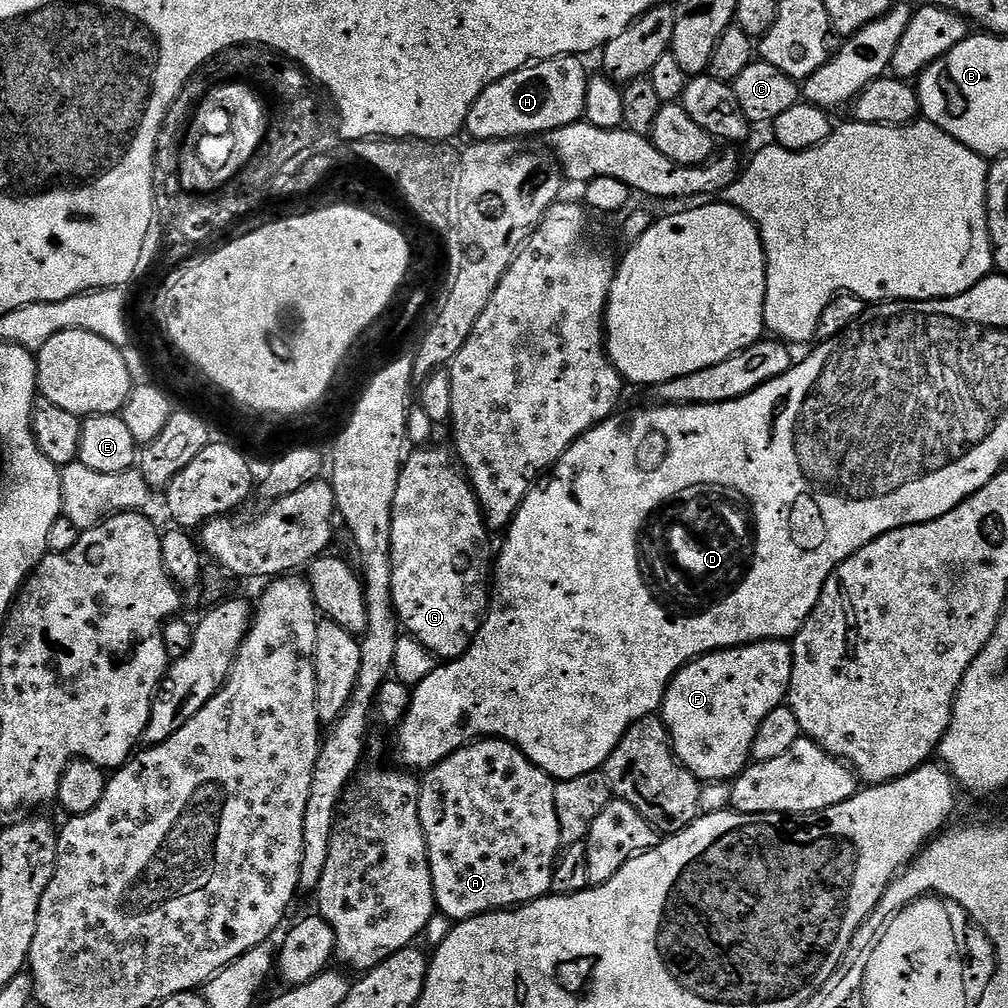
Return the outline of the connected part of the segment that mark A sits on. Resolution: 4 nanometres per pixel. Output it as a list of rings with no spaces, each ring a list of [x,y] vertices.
[[[495,738],[473,740],[423,773],[418,818],[426,834],[434,898],[441,917],[449,916],[452,922],[469,920],[488,912],[518,908],[553,891],[552,873],[562,852],[554,810],[556,786],[557,781],[534,766],[512,741]]]

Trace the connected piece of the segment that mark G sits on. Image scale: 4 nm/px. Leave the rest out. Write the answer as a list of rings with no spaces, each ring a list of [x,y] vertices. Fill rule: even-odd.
[[[420,446],[415,449],[416,452],[407,457],[404,463],[400,466],[400,477],[398,478],[398,490],[394,490],[394,506],[392,507],[392,607],[396,609],[396,617],[400,619],[403,631],[409,636],[413,636],[418,642],[422,642],[422,646],[426,646],[426,650],[430,650],[432,655],[439,658],[441,661],[447,662],[456,660],[464,651],[474,642],[474,638],[479,634],[480,628],[484,625],[484,618],[488,614],[488,605],[490,603],[490,577],[494,572],[494,548],[488,545],[488,535],[490,529],[484,522],[484,514],[480,510],[480,504],[476,500],[476,492],[472,489],[471,484],[468,482],[467,476],[463,471],[454,463],[454,456],[451,451],[448,452],[444,448],[436,448],[437,446]]]

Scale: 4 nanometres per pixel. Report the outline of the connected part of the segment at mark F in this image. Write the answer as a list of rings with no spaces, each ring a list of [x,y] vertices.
[[[757,640],[754,644],[741,644],[739,648],[721,648],[719,652],[708,652],[705,656],[699,656],[691,660],[685,668],[677,672],[676,677],[668,683],[668,689],[664,695],[662,705],[662,719],[668,727],[668,735],[672,741],[672,751],[675,752],[681,764],[686,765],[693,772],[697,780],[701,782],[723,781],[731,782],[748,767],[754,746],[754,738],[758,734],[758,726],[775,708],[785,703],[792,677],[792,645],[788,640]]]

